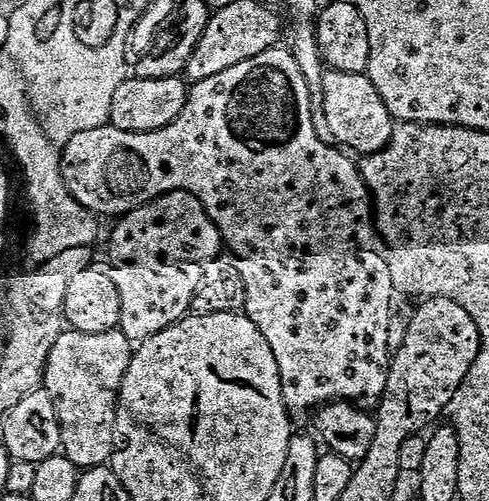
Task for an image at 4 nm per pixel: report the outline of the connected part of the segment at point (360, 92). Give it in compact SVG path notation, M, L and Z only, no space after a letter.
M327 70L324 73L321 120L325 128L327 123L327 128L331 131L330 139L344 149L356 148L363 152L364 157L369 157L374 152L382 152L391 142L395 124L390 110L385 102L381 102L381 94L377 94L371 79L362 72Z

